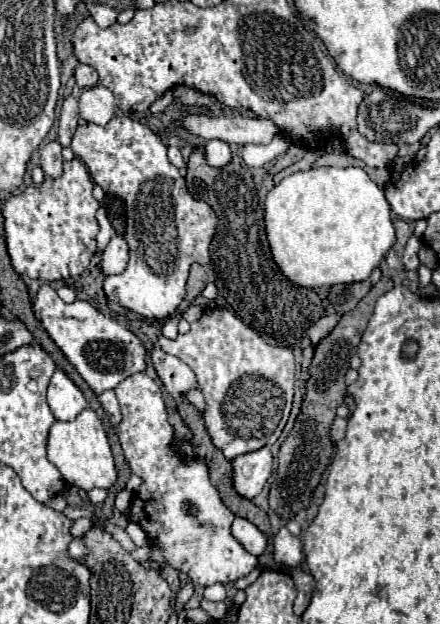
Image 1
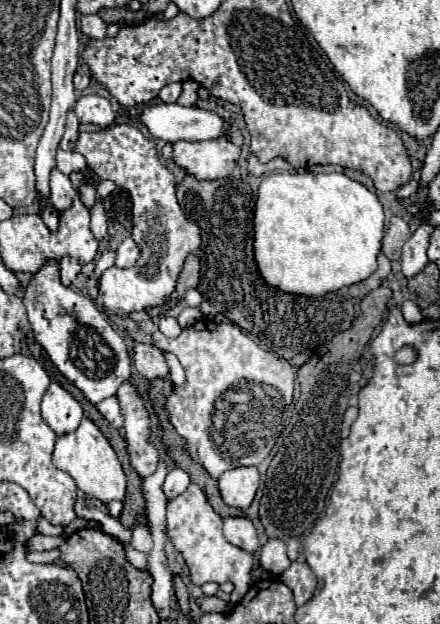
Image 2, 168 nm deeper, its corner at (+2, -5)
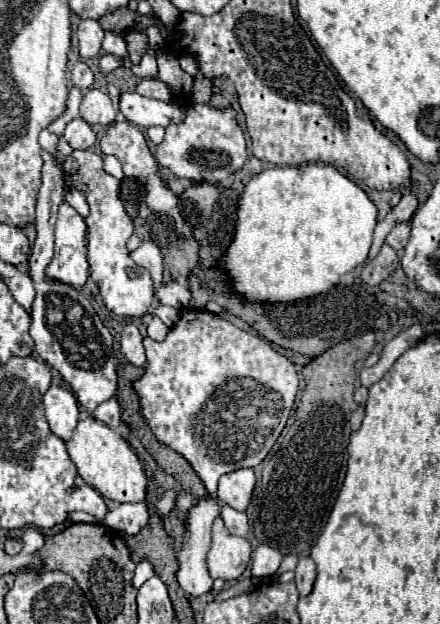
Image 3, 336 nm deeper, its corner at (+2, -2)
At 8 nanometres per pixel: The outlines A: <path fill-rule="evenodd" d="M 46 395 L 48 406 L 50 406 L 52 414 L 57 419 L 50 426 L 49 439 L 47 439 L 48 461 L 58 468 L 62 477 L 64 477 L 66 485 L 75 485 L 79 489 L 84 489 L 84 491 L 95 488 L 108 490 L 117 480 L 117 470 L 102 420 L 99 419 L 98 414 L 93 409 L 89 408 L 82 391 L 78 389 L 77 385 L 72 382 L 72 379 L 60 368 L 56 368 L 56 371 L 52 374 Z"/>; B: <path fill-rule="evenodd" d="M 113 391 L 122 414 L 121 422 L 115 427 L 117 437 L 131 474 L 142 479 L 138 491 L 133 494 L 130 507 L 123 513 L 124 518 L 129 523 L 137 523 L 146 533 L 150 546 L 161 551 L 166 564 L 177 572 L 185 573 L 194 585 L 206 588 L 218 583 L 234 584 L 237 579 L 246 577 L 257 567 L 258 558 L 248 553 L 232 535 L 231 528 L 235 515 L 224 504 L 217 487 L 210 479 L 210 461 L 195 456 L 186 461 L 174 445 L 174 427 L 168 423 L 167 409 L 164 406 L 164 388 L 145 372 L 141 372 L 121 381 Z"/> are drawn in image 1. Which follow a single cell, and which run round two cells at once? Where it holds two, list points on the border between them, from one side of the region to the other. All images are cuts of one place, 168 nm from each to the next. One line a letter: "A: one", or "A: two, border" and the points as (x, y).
A: two, border (88, 408), (84, 408), (70, 420), (57, 420)
B: one

